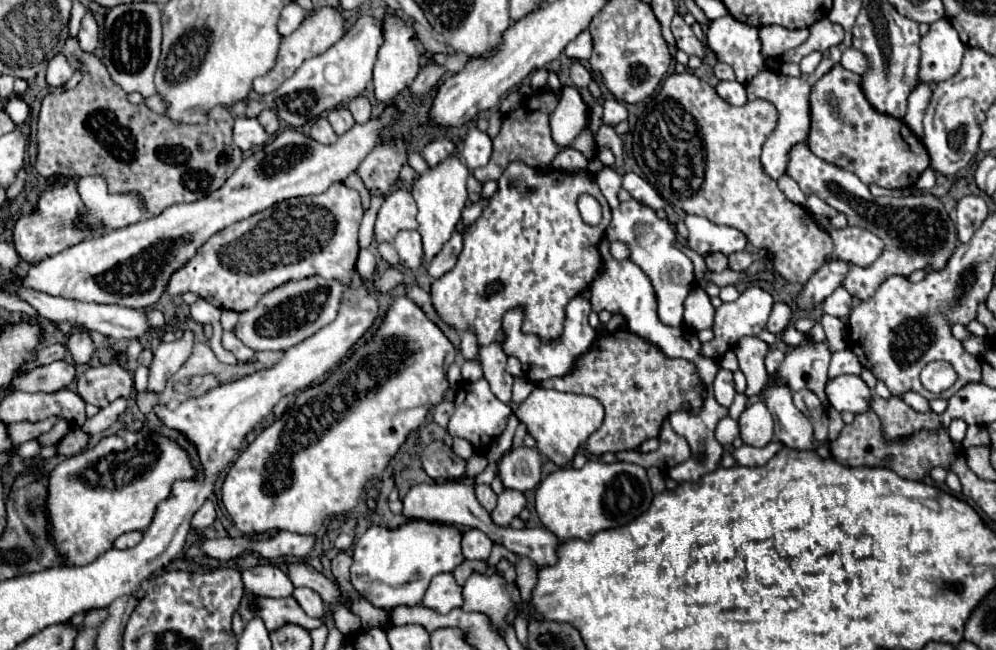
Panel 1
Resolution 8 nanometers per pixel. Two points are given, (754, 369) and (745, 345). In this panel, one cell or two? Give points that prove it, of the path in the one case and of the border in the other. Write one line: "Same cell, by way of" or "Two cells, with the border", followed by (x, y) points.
Same cell, by way of (745, 366)

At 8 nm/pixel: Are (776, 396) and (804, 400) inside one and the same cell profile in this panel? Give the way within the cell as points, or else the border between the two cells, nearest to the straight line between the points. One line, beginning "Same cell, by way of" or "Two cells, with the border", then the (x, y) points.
Two cells, with the border (793, 392), (794, 405), (810, 420), (810, 423), (812, 423), (813, 434), (815, 435), (815, 439)

